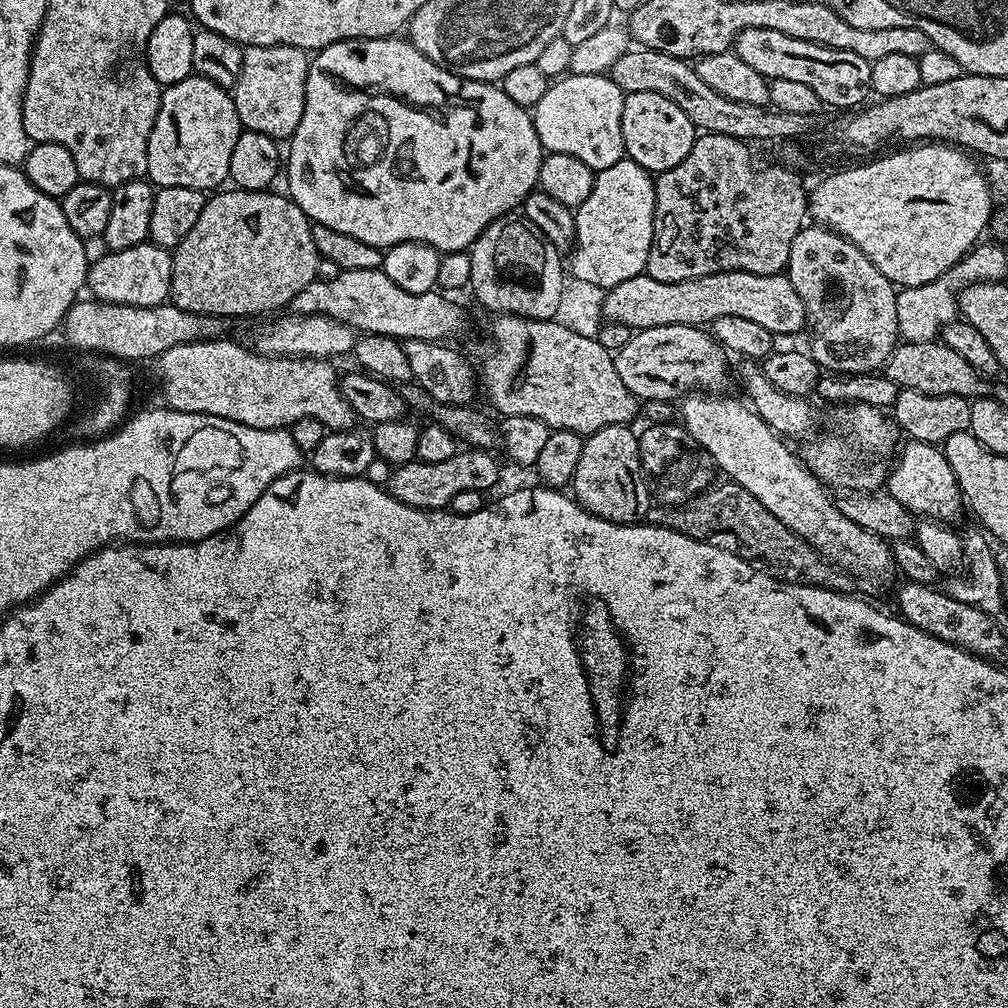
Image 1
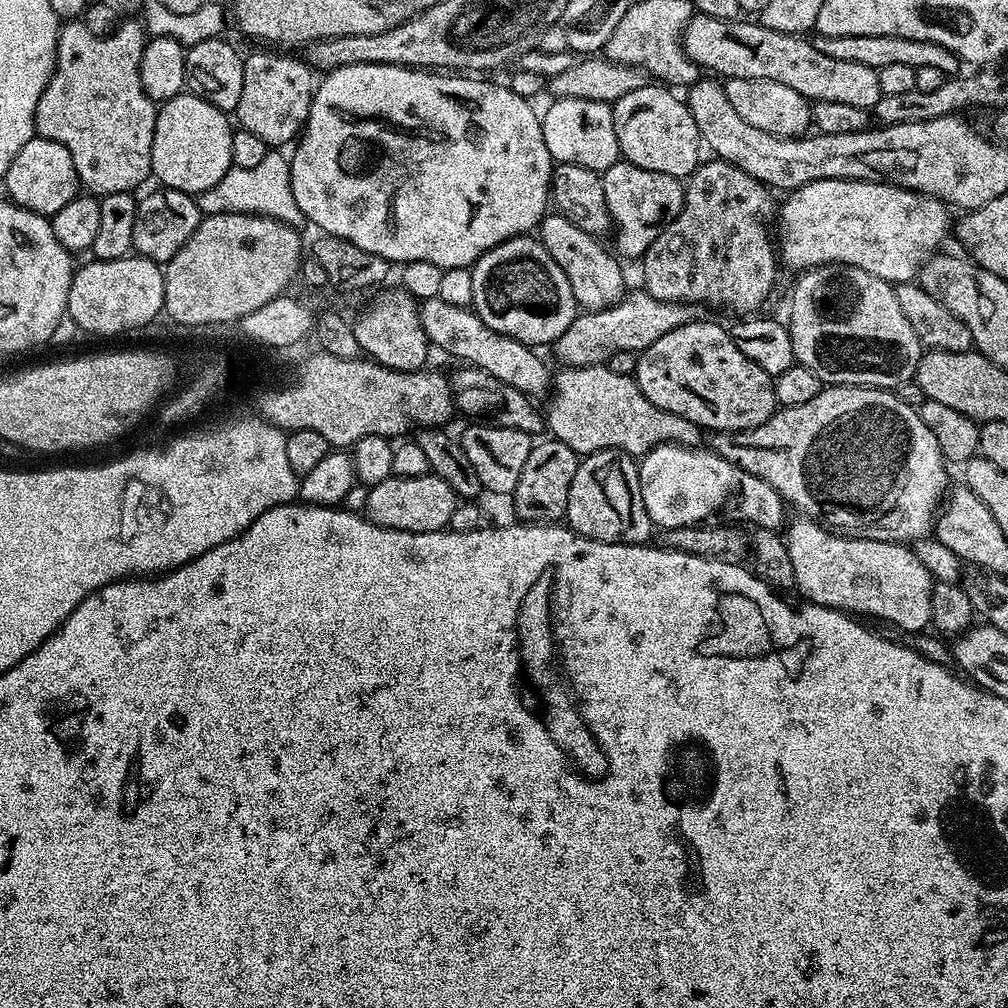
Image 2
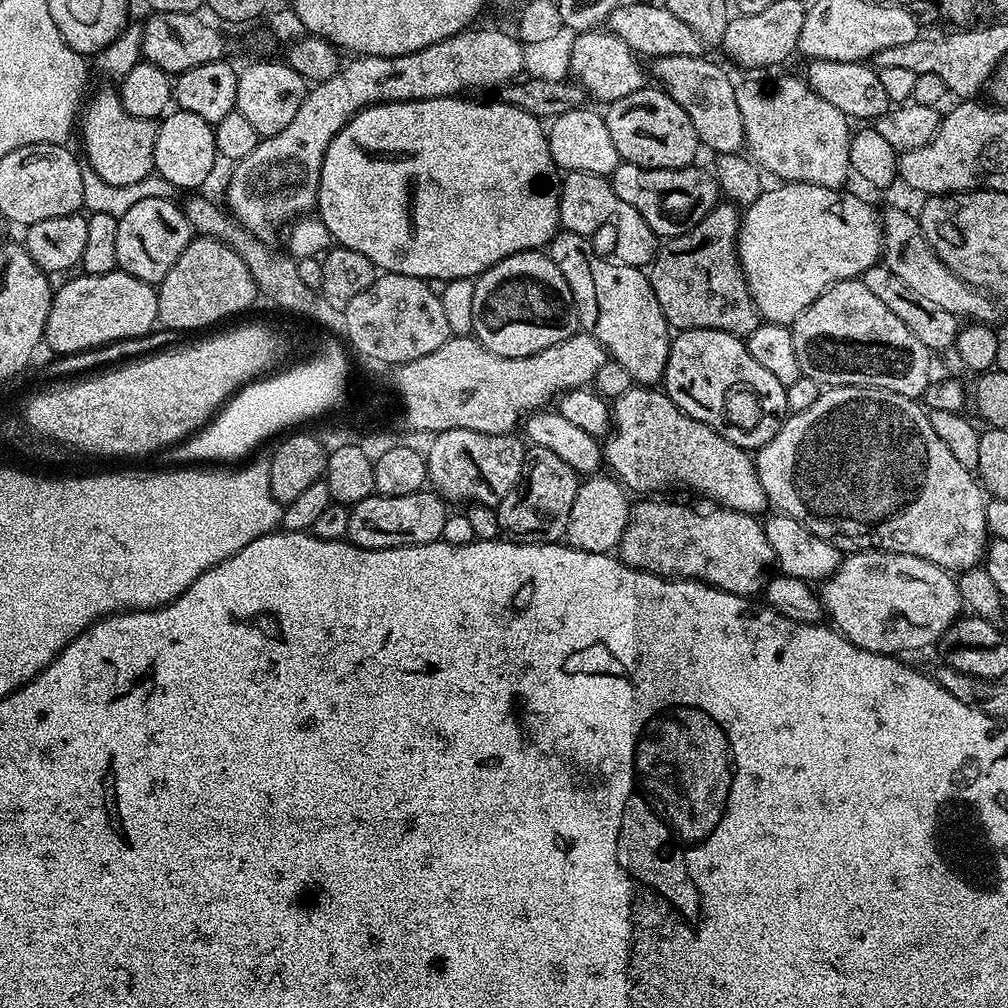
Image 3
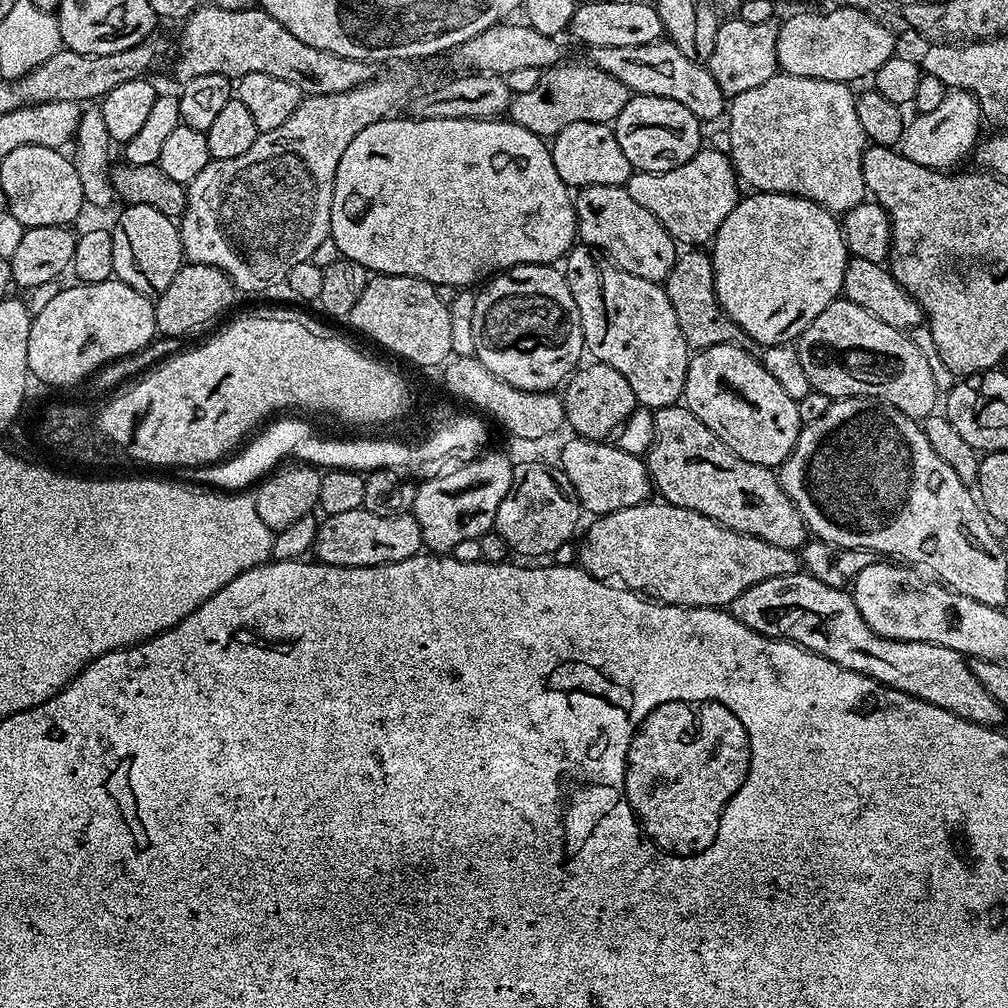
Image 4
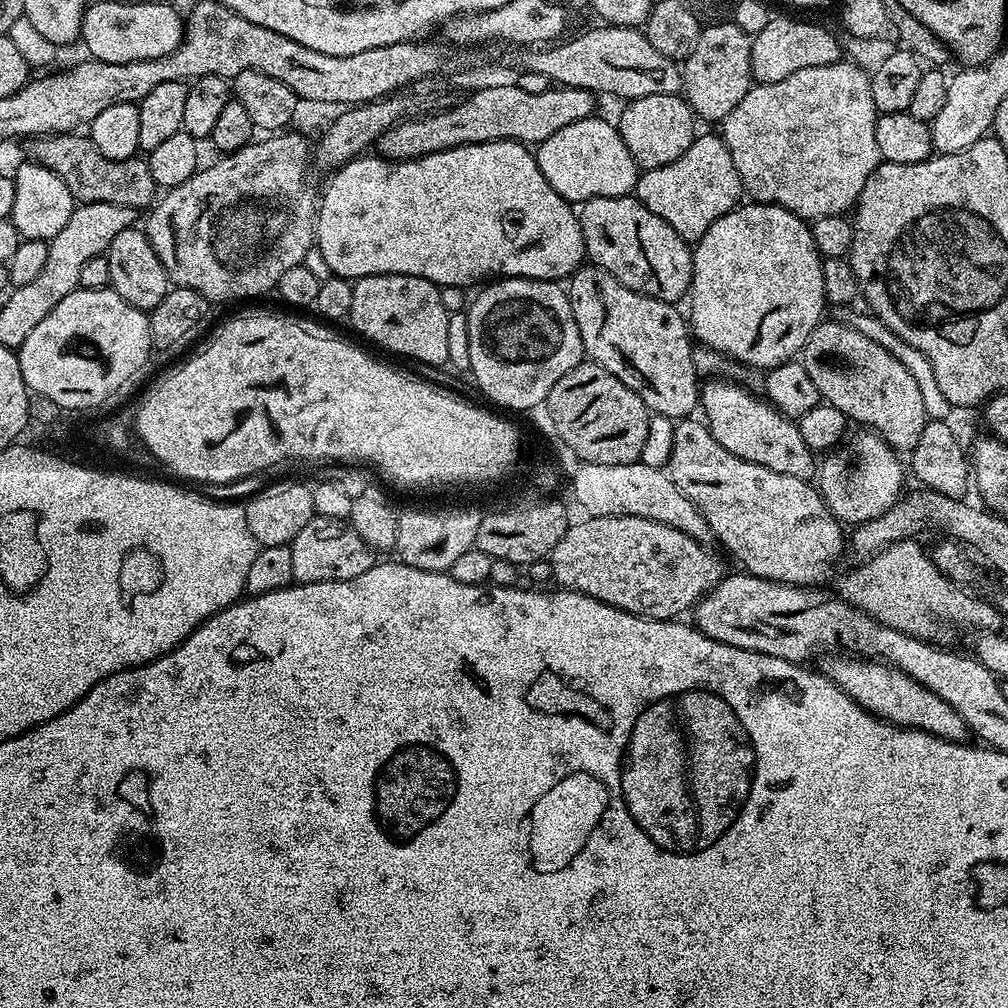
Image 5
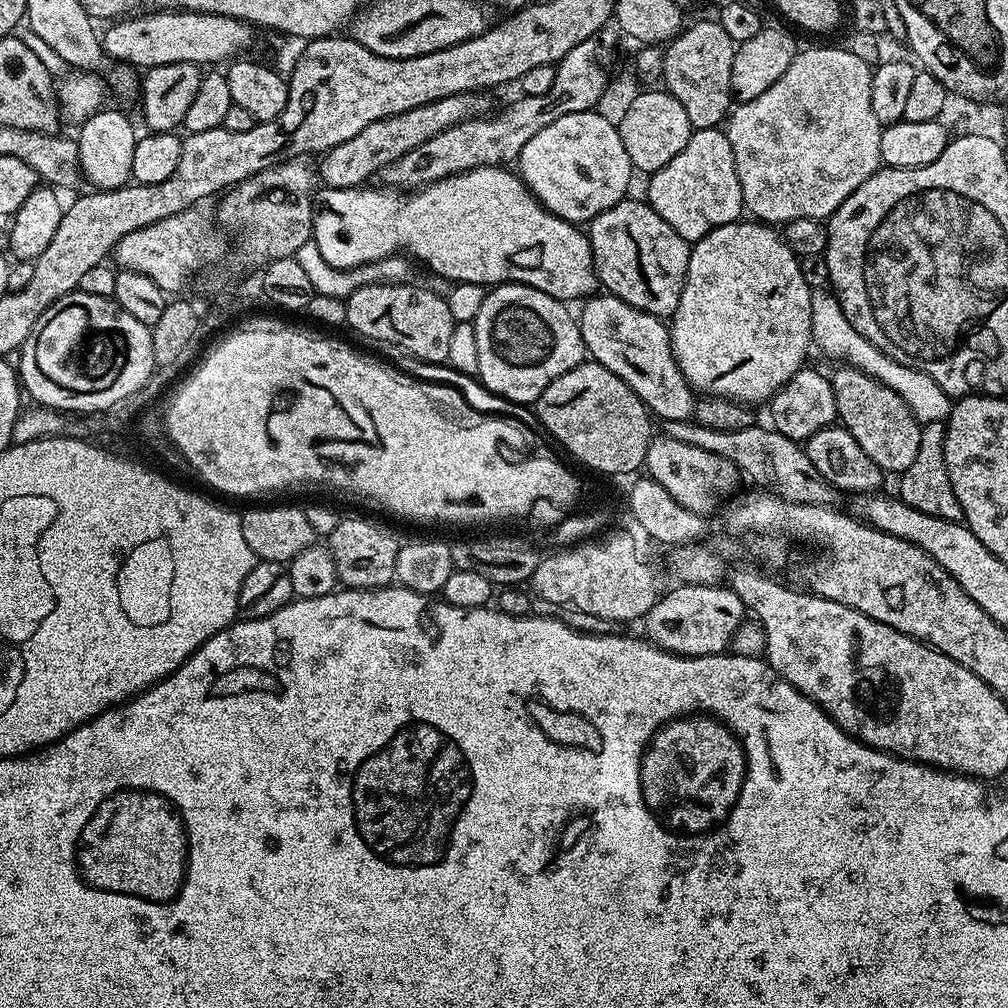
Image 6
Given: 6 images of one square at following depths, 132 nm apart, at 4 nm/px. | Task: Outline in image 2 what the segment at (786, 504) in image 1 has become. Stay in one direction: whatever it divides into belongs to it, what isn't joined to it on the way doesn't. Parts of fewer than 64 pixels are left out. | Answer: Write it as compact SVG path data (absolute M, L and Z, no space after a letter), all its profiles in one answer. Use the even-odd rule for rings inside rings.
M796 518L792 525L787 525L787 530L786 543L790 560L793 562L795 587L800 588L801 594L804 595L801 597L807 603L837 608L839 612L855 614L860 618L873 616L876 620L889 620L894 627L901 628L904 632L920 632L931 625L934 579L908 544L841 536L839 532L823 528L815 520L807 518Z

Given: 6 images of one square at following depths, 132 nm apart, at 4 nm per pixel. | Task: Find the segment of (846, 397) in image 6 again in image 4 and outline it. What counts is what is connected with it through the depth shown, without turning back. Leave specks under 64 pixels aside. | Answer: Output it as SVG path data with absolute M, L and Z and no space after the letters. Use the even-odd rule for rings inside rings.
M843 298L830 302L830 306L806 326L795 345L813 389L833 400L867 396L869 400L880 400L897 408L917 422L937 411L938 393L930 365L922 358L911 335L882 322L882 318L874 318L870 310L862 310L862 306L854 302Z

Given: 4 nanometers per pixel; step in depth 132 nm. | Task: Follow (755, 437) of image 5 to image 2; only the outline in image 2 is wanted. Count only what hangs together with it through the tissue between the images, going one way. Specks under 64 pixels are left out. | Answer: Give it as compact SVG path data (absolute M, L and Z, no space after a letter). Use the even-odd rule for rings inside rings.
M703 318L678 326L678 330L670 330L670 334L662 334L658 342L639 353L634 379L642 394L646 394L654 406L694 422L701 430L745 432L754 426L762 426L762 422L769 420L778 408L773 377L768 376L762 366L754 366L754 362L750 362L750 358L746 358L746 354L734 346L731 331L727 327L711 324Z

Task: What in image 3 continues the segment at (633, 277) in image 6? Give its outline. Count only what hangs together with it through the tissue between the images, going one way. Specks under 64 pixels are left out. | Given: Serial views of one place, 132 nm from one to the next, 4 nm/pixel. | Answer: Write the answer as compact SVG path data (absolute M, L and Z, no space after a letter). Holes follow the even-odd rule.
M570 172L563 178L565 180L559 181L558 184L560 193L560 223L563 231L573 232L585 238L592 238L592 235L599 228L604 228L609 224L616 231L616 253L614 253L614 256L619 263L629 264L638 269L651 265L652 259L654 259L658 251L658 237L655 232L650 230L646 218L642 218L642 214L638 214L638 210L634 210L634 206L630 206L630 202L622 202L622 198L618 198L618 194L614 194L611 179L598 174L590 174L589 172Z

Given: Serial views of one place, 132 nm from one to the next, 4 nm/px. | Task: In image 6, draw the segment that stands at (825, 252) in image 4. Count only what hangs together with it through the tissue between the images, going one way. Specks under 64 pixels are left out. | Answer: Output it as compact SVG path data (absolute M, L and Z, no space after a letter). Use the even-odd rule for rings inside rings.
M741 218L726 226L718 226L710 230L710 234L703 236L701 240L691 245L692 253L686 270L686 282L682 290L682 298L678 302L678 310L670 318L670 331L672 334L672 349L674 358L682 370L682 374L688 380L693 393L721 396L727 400L737 400L740 404L757 406L763 402L771 401L772 395L781 388L800 368L805 367L808 356L808 348L813 347L812 327L810 326L810 306L812 305L812 293L810 286L806 286L806 278L802 278L801 257L790 247L783 235L775 227L763 222L757 222L752 218Z

